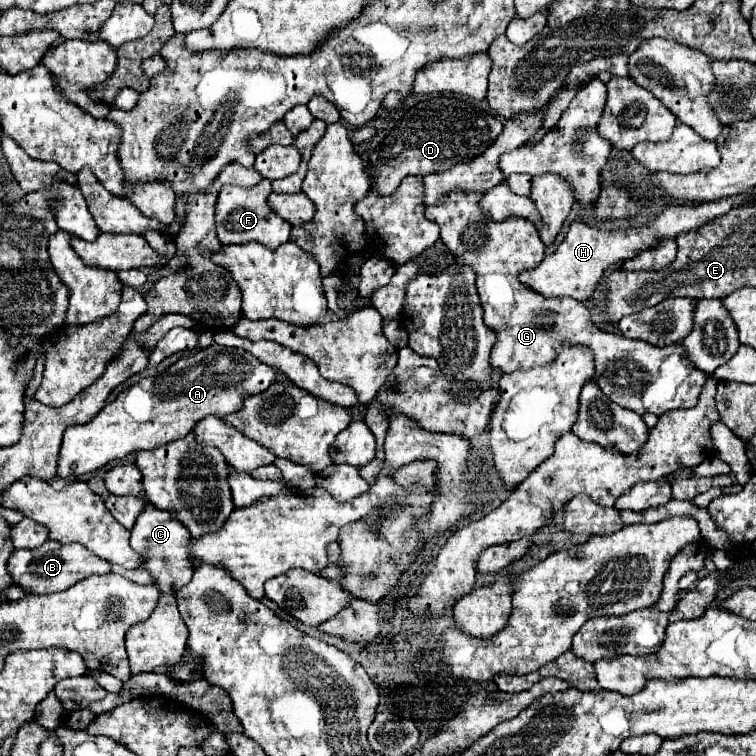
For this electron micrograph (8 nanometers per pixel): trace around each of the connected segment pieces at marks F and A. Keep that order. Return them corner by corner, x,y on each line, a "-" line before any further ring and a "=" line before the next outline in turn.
263,179
261,185
247,187
247,189
235,187
235,185
225,185
219,191
215,219
217,219
217,235
223,245
235,245
235,243
241,245
241,243
249,243
249,241
259,241
259,243
267,245
269,249
277,249
279,245
289,241
291,225
269,209
269,205
267,205
269,193
271,193
269,179
=
213,343
207,349
201,349
189,357
181,357
167,371
163,371
155,377
145,377
137,385
129,387
127,393
123,391
113,403
105,405
89,423
69,427
65,431
63,443
61,443
61,453
59,453
59,461
57,461
57,477
67,479
69,475
93,473
93,471
105,467
109,461
125,459
133,451
155,449
155,445
163,445
163,443
181,439
195,427
195,421
201,421
201,417
207,417
207,415
223,417
223,415
239,411
243,405
243,399
247,395
257,395
257,393
265,391
275,379
277,379
275,367
269,367
269,365
261,363
257,357
253,357
251,353
247,353
243,349
235,349
235,347
221,347
221,345

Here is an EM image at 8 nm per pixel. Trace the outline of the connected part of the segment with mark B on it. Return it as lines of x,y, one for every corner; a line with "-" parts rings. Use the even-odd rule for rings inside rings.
45,541
37,549
13,549
7,569
11,573
13,585
19,585
27,593
35,595
47,595
47,593
57,593
73,587
75,583
91,577
91,575
107,575
111,573
111,565
91,553
89,549
83,549
79,543
71,545
57,545
57,541

